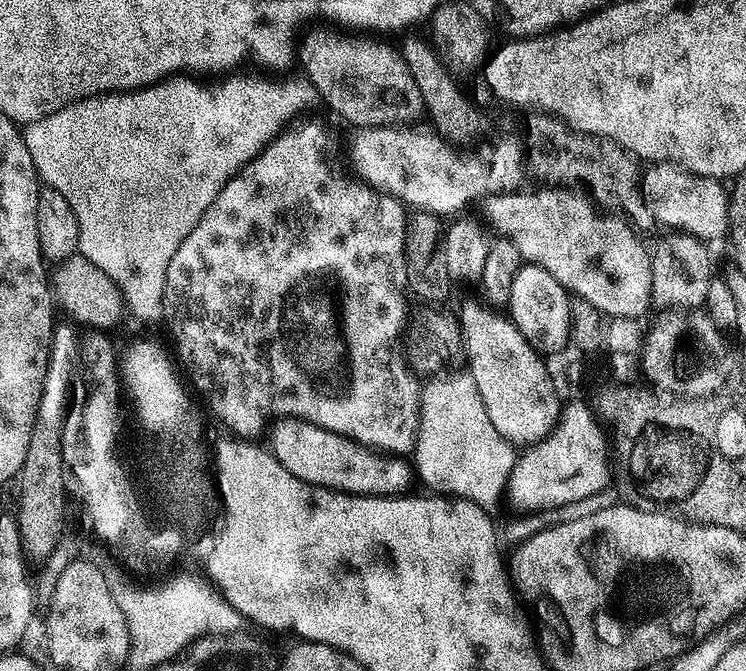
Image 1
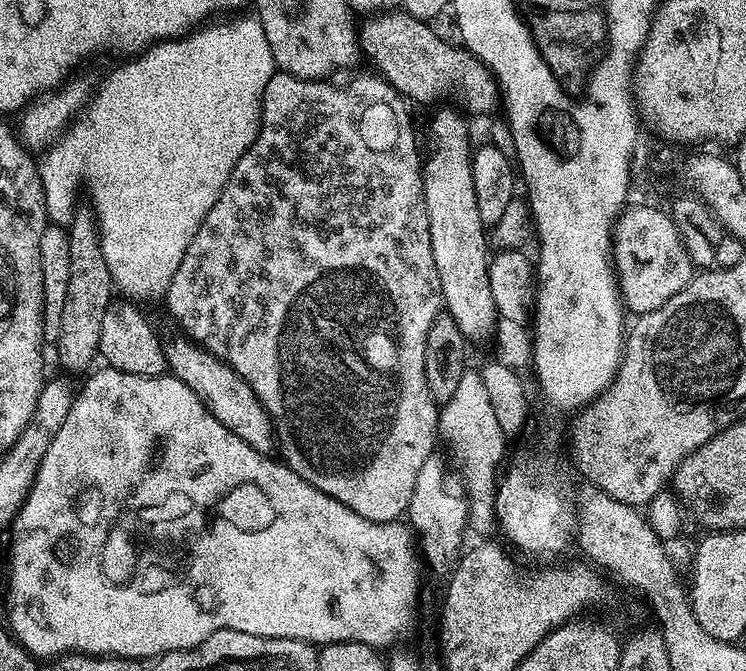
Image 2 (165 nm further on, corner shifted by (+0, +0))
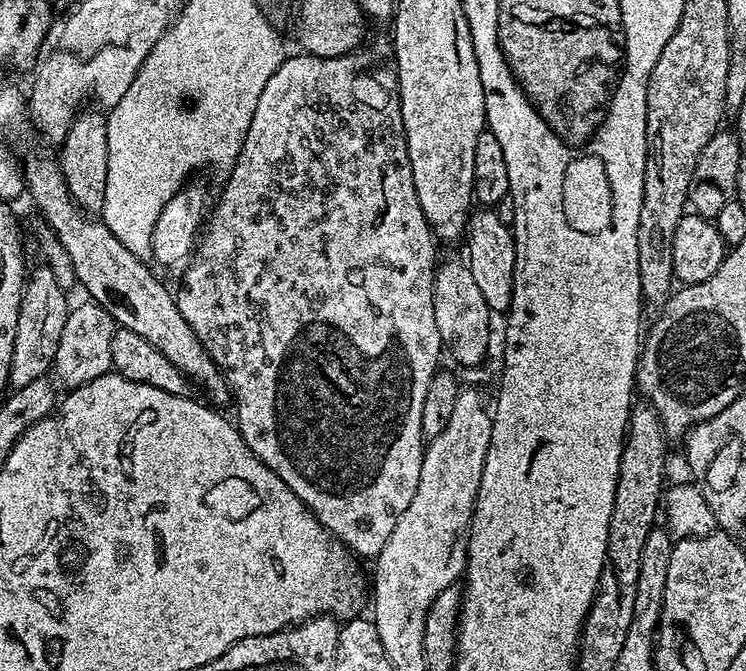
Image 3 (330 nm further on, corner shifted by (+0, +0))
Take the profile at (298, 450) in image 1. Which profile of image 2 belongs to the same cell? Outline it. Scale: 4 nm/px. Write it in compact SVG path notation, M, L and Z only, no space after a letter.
M187 338L179 339L164 344L167 371L182 382L186 382L186 386L190 386L194 394L198 394L206 410L210 410L210 414L214 414L214 418L222 422L226 430L230 430L230 434L238 434L238 438L242 438L242 442L246 442L246 446L254 450L265 454L271 453L271 448L275 449L278 441L272 417L262 406L258 394L254 394L248 383L226 362L222 362L214 354L210 354Z

